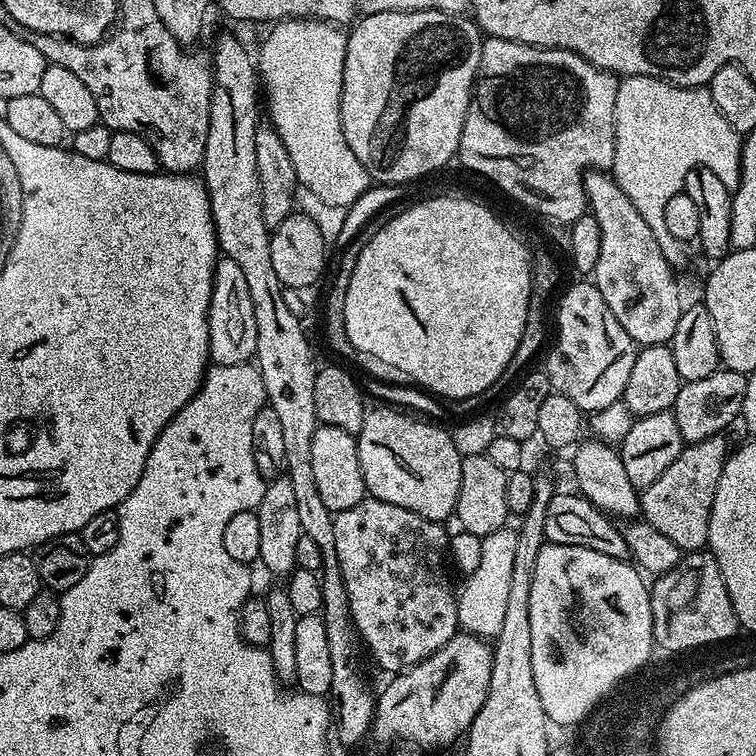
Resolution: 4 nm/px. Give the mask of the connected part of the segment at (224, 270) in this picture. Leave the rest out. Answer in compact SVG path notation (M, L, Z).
M220 258L216 261L216 274L212 279L212 297L208 311L208 333L210 334L208 355L212 364L247 364L255 357L258 330L254 326L254 302L250 302L246 274L242 274L242 269L227 258Z

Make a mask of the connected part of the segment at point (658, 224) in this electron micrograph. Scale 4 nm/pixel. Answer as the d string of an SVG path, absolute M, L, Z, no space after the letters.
M625 76L617 83L614 118L616 119L616 145L614 146L614 162L610 169L611 175L618 182L622 194L626 194L626 198L630 198L630 202L634 202L638 214L642 214L642 218L646 218L646 226L650 226L650 230L654 230L654 238L658 238L658 246L662 246L662 258L666 258L666 262L673 270L681 270L680 268L684 268L688 264L689 245L683 240L675 240L666 230L666 218L663 215L666 210L666 202L670 202L670 198L674 198L679 192L684 191L686 174L690 174L690 170L698 167L714 170L714 174L718 174L718 178L722 178L722 182L726 182L729 189L735 190L740 181L741 133L736 132L734 126L730 126L730 122L726 122L726 118L722 118L722 110L718 110L718 106L714 106L714 98L708 92L707 87L683 88L677 84L668 84L653 76Z

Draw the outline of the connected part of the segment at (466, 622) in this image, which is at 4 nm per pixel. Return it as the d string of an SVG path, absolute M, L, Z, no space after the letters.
M505 526L482 539L482 562L478 570L467 575L464 589L459 589L456 605L458 618L467 631L481 638L495 638L506 618L506 602L510 595L510 576L514 574L516 532Z

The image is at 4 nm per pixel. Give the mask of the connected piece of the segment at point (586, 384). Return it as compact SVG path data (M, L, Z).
M595 283L572 284L566 288L560 300L560 313L556 316L560 337L552 349L547 349L546 371L553 389L570 398L581 412L601 412L606 406L621 403L638 345L626 330L622 330Z

